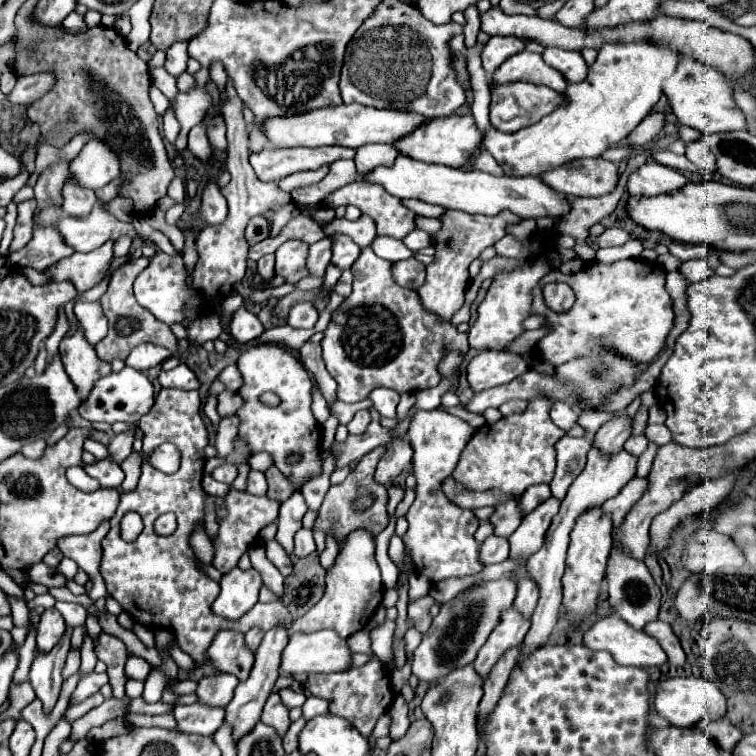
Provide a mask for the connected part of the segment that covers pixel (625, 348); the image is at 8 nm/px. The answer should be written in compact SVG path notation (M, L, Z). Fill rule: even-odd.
M641 257L609 265L591 261L571 275L565 275L559 269L549 271L533 289L531 315L545 317L543 327L547 327L549 333L537 341L535 351L541 361L551 363L553 367L563 365L569 359L585 357L589 345L605 347L635 363L649 363L663 351L665 337L675 319L673 301L665 291L665 269L655 261L651 263ZM553 281L563 281L575 291L577 301L569 313L555 313L545 305L541 287Z

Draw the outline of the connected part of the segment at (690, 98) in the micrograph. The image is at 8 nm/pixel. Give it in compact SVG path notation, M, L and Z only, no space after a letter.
M683 57L671 77L663 81L663 95L667 97L671 113L677 117L681 125L693 127L701 131L703 135L713 135L713 133L725 133L725 131L743 131L747 129L745 125L745 115L737 109L733 95L731 95L731 85L727 77L713 67L705 67L705 63L697 59L687 59Z

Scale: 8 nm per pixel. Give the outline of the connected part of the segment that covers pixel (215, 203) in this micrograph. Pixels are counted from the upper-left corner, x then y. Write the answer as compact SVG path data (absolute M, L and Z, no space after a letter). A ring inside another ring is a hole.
M209 181L201 201L201 219L209 225L219 225L225 221L225 217L227 217L225 197L221 195L219 187L213 181Z

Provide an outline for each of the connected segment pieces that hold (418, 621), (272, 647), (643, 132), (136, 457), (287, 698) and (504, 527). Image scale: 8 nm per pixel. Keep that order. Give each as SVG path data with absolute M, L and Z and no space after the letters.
M425 595L425 597L419 597L419 599L415 599L415 601L411 601L411 603L407 605L407 619L409 619L409 621L415 625L415 629L421 631L421 633L431 627L433 617L429 615L429 609L431 609L433 603L435 603L435 601L433 601L429 595Z
M275 627L271 631L265 633L263 641L261 641L261 647L257 649L257 655L255 655L255 665L251 669L251 675L247 681L239 683L237 689L235 689L235 697L231 699L231 703L227 705L227 715L225 715L225 721L227 723L233 723L233 737L235 741L241 739L241 735L249 733L255 723L259 721L261 717L261 711L263 711L263 705L265 705L265 699L269 697L269 691L273 689L277 677L279 677L279 663L281 663L281 651L285 649L289 641L289 635L287 635L287 627Z
M651 113L637 125L637 129L629 135L629 139L623 139L617 147L645 145L657 137L657 133L663 129L663 125L665 125L665 115L663 113Z
M133 453L121 463L121 469L125 471L125 481L121 483L121 491L133 491L137 487L139 475L141 475L141 453Z
M281 689L279 695L281 695L283 705L289 707L289 709L293 709L293 707L301 707L301 705L305 703L305 699L307 699L303 693L295 693L295 691L291 691L291 689Z
M509 499L507 503L501 503L495 507L493 515L489 517L489 523L493 525L493 535L509 537L515 527L521 523L521 513L515 499Z

